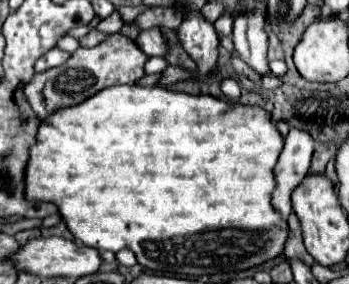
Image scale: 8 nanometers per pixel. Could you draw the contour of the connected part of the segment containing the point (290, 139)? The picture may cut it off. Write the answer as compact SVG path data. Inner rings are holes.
M297 127L289 129L289 133L285 137L285 147L275 165L277 189L273 191L273 205L285 217L289 217L289 213L291 213L293 189L309 173L313 147L315 147L315 143L313 143L313 137L309 135L309 131L297 131Z

